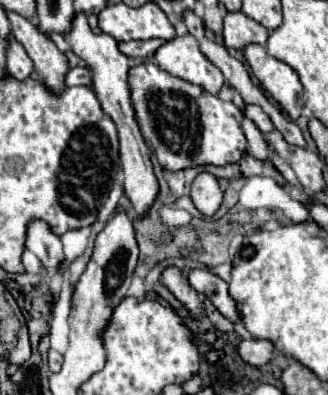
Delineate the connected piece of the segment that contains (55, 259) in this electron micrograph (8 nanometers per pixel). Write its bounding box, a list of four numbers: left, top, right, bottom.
[27,219,63,267]

